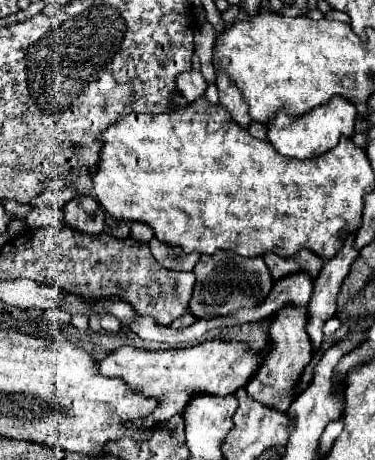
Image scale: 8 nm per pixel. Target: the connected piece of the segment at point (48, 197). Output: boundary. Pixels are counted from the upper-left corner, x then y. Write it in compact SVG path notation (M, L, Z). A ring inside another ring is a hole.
M68 188L68 190L60 190L60 192L52 192L52 190L44 190L38 198L34 198L32 202L30 202L30 206L34 208L34 206L50 206L50 208L62 208L70 198L74 198L76 196L76 192L72 190L72 188Z

